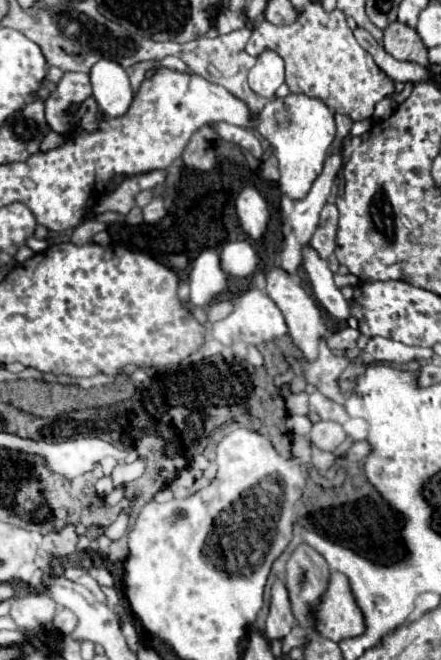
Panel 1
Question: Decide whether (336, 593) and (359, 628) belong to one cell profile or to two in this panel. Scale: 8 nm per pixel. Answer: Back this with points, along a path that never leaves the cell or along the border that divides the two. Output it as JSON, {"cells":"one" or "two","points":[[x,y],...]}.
{"cells":"one","points":[[348,610]]}

